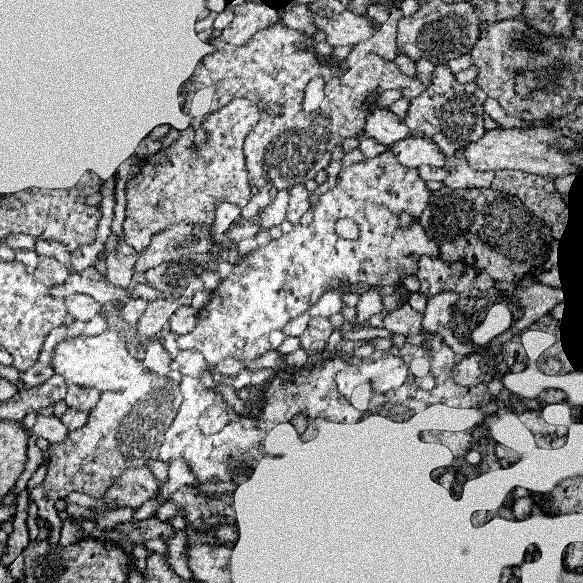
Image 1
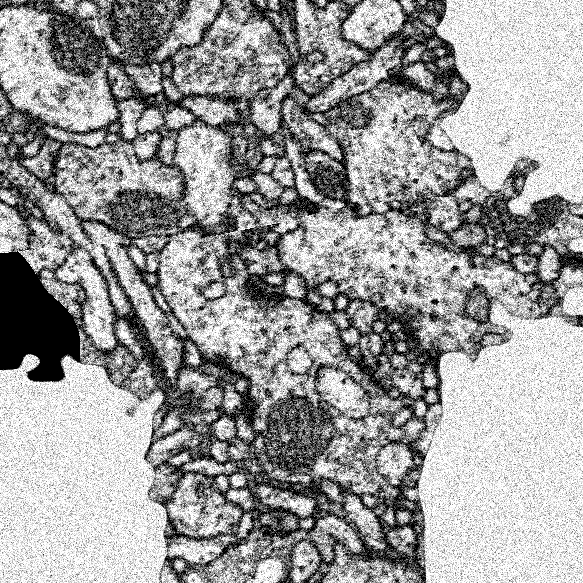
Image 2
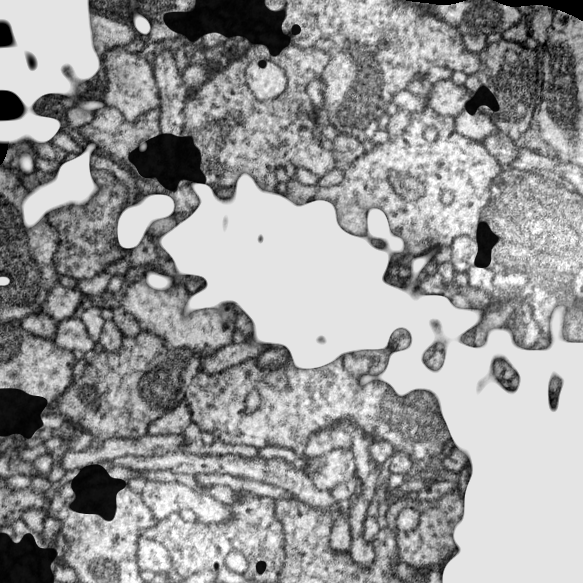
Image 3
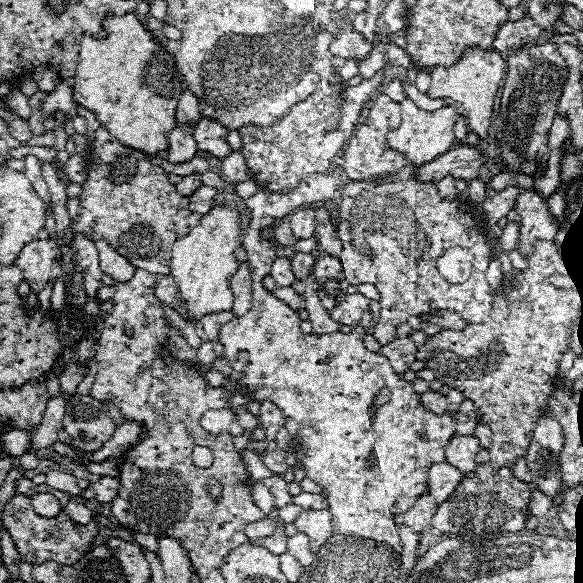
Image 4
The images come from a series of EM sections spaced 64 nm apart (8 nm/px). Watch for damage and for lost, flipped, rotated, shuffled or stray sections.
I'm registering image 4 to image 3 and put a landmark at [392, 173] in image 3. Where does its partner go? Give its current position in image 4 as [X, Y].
[379, 402]

